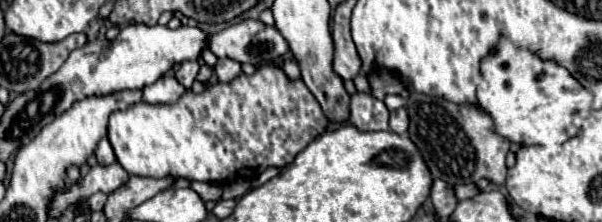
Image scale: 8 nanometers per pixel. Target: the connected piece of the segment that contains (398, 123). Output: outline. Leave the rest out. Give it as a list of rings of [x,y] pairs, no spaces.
[[[399,108],[395,112],[391,112],[391,120],[389,120],[389,128],[397,134],[407,134],[409,128],[409,116],[405,108]]]

